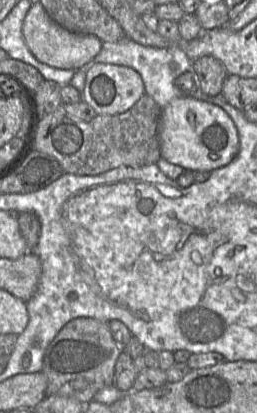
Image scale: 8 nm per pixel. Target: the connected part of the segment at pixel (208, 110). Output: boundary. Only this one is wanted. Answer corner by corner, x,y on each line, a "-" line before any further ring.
193,97
173,99
161,110
158,132
161,157
191,171
209,171
230,164
239,152
239,134
218,105

